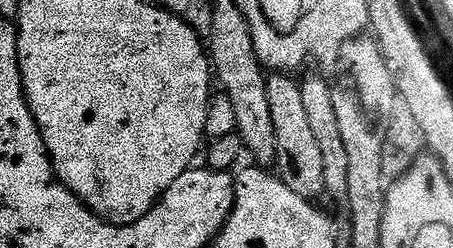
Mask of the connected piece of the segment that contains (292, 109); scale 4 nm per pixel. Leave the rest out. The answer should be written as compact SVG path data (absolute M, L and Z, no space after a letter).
M276 71L268 77L266 100L270 103L270 116L274 119L274 135L278 139L278 155L275 172L280 180L294 191L294 195L302 195L302 199L315 202L316 197L325 196L325 168L322 167L322 152L313 134L306 116L305 104L302 103L301 82L292 75Z

